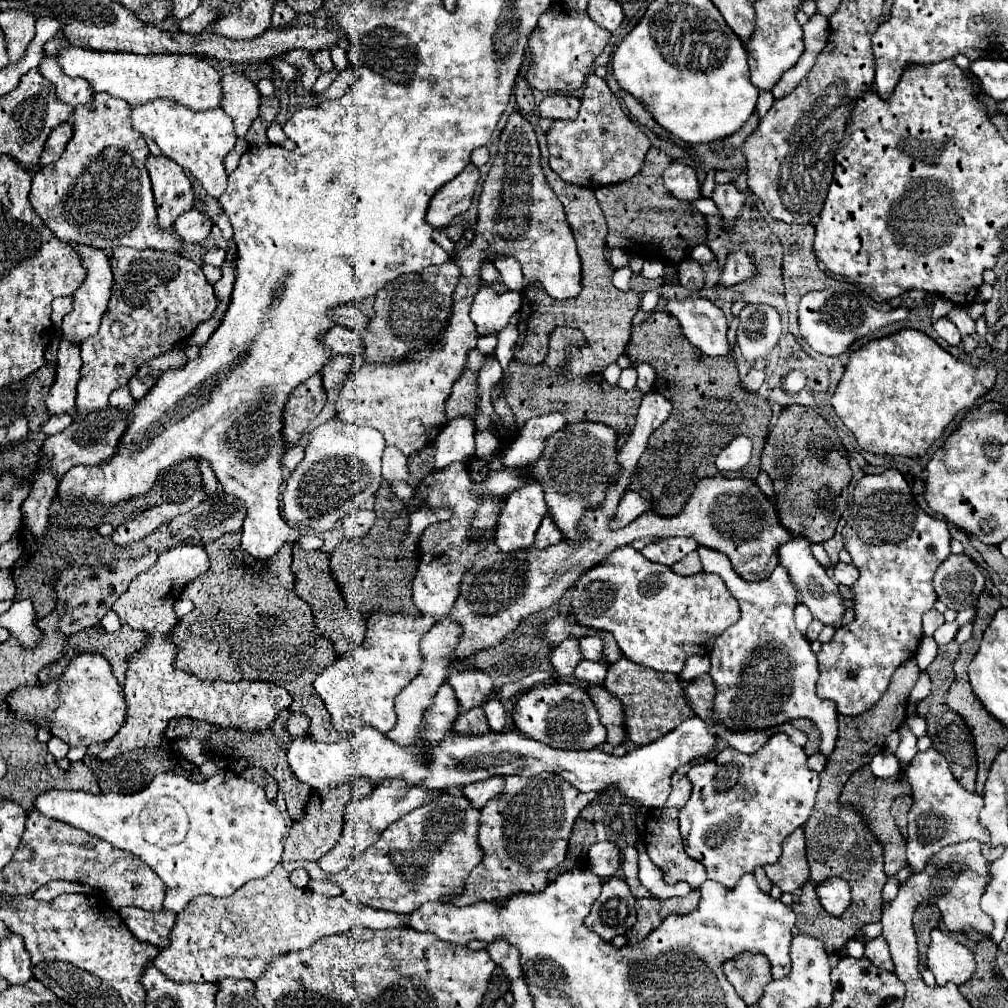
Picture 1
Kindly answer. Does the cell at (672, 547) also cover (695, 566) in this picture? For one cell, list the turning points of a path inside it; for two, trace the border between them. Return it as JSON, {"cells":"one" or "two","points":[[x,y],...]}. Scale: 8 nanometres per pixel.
{"cells":"two","points":[[671,567],[673,567],[677,562],[679,562],[679,560],[683,560],[683,558],[686,558],[687,554],[690,554],[692,551],[697,550]]}

